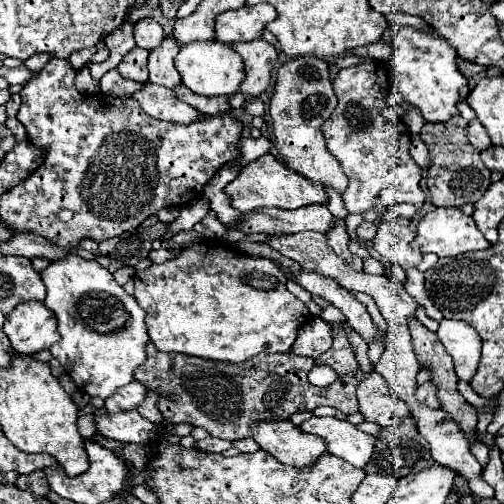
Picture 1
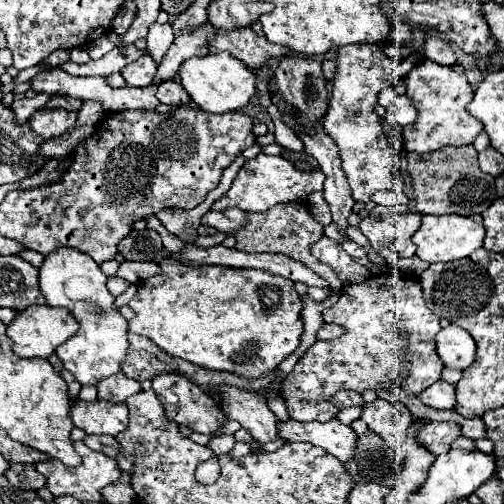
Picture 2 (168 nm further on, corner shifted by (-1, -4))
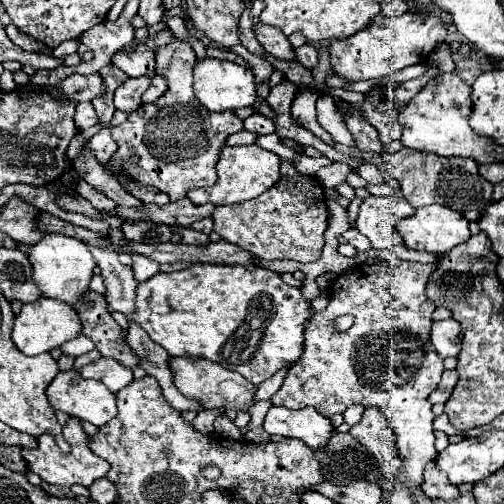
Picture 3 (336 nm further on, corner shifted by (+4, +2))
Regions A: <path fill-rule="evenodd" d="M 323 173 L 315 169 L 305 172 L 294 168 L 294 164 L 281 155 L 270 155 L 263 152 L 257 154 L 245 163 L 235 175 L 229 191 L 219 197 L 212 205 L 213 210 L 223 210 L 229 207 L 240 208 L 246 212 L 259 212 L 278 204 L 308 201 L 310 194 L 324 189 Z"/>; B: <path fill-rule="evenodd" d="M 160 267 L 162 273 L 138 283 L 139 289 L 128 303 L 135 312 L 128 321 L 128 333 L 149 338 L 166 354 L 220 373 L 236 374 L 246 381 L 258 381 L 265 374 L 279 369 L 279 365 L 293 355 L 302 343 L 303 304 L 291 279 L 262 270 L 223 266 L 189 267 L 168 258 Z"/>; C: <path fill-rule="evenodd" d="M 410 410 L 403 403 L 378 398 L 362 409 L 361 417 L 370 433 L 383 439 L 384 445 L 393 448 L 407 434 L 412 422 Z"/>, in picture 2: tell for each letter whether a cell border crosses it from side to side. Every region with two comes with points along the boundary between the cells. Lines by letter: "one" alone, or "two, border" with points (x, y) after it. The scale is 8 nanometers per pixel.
A: one
B: one
C: one

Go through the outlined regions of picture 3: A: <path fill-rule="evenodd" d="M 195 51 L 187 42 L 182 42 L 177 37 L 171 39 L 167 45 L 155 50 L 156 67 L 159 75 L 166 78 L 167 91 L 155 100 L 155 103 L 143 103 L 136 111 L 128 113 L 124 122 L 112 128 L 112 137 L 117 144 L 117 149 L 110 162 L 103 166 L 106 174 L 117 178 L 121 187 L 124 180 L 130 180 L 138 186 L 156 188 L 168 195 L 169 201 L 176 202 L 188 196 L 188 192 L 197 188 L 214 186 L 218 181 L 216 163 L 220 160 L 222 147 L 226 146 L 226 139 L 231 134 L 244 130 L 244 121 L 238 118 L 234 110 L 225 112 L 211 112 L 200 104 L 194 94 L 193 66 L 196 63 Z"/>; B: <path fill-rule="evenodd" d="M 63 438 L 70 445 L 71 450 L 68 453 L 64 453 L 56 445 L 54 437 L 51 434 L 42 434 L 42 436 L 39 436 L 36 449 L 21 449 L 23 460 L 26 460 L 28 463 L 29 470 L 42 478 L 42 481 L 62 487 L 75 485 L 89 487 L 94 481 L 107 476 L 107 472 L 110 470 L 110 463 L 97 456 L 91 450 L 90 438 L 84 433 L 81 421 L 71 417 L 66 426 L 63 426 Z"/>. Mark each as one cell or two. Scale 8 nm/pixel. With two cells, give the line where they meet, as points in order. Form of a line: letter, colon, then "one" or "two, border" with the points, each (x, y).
A: one
B: one

